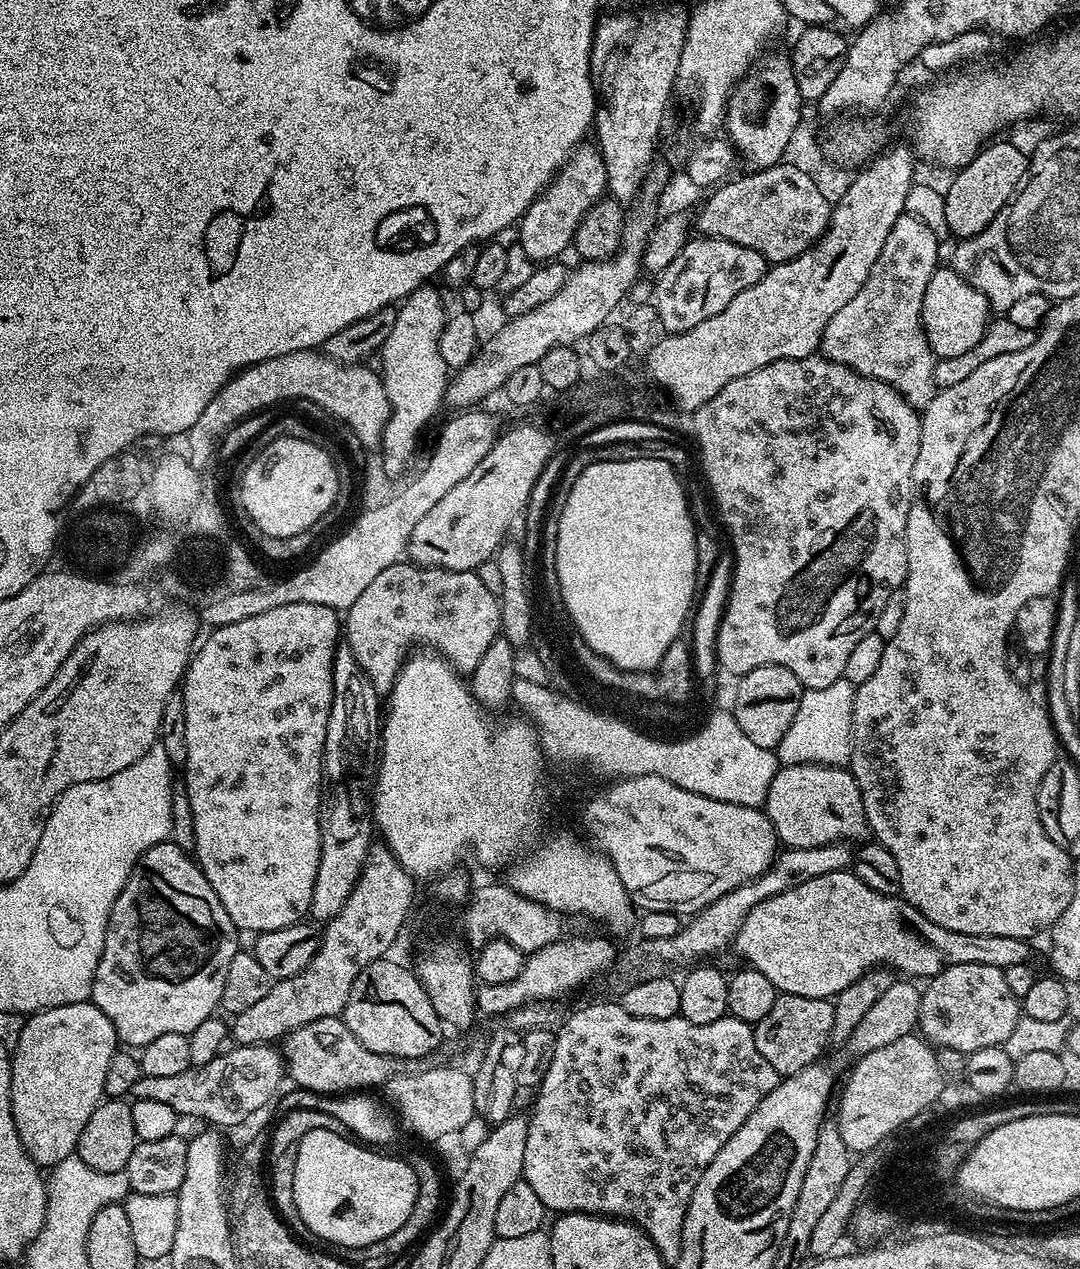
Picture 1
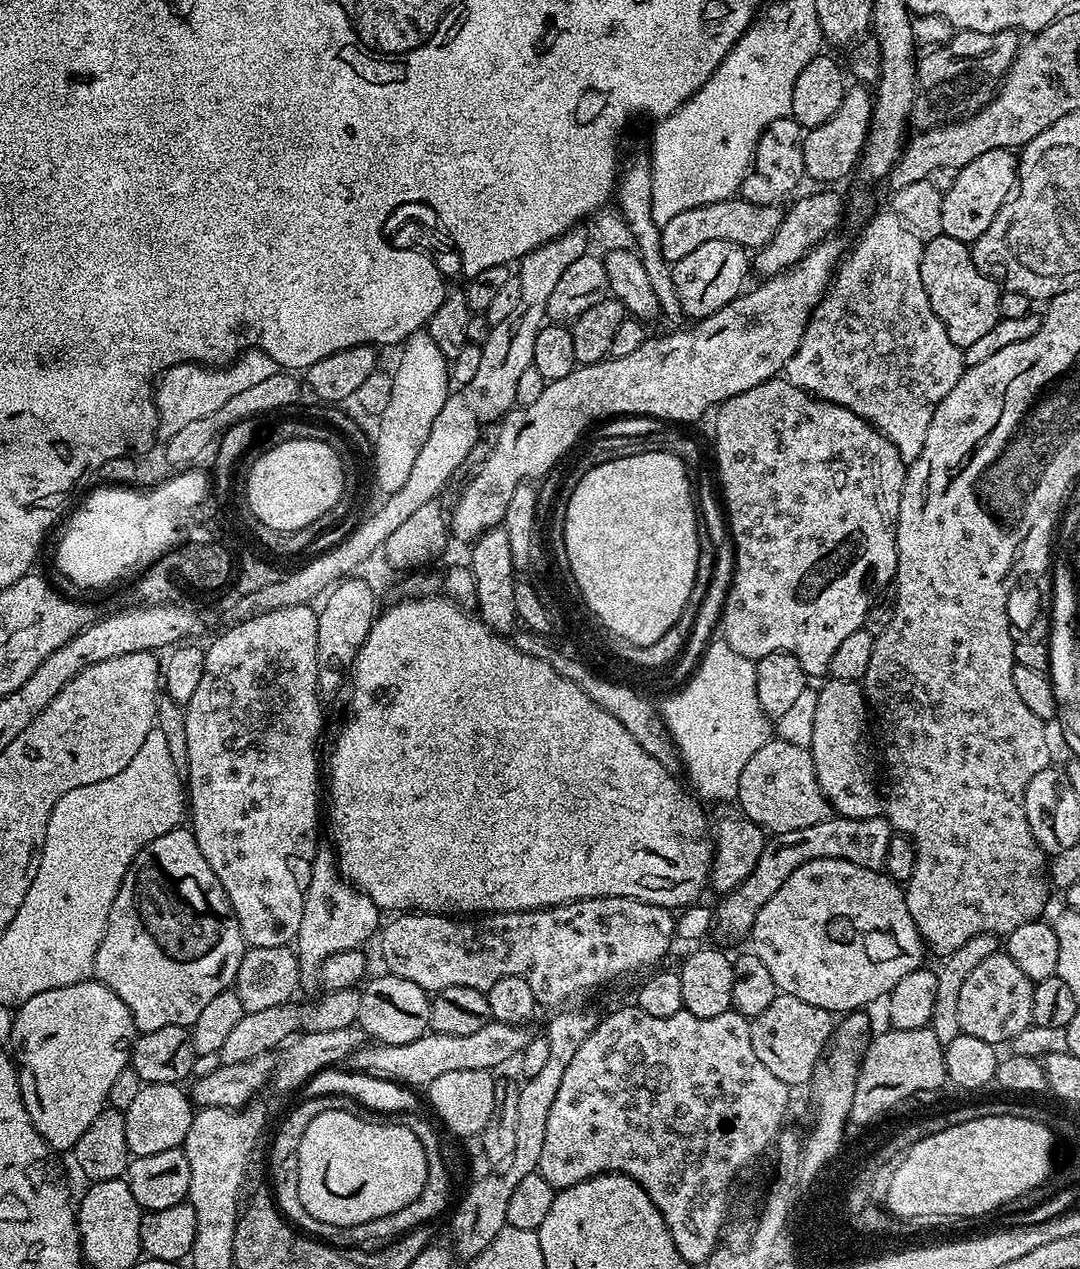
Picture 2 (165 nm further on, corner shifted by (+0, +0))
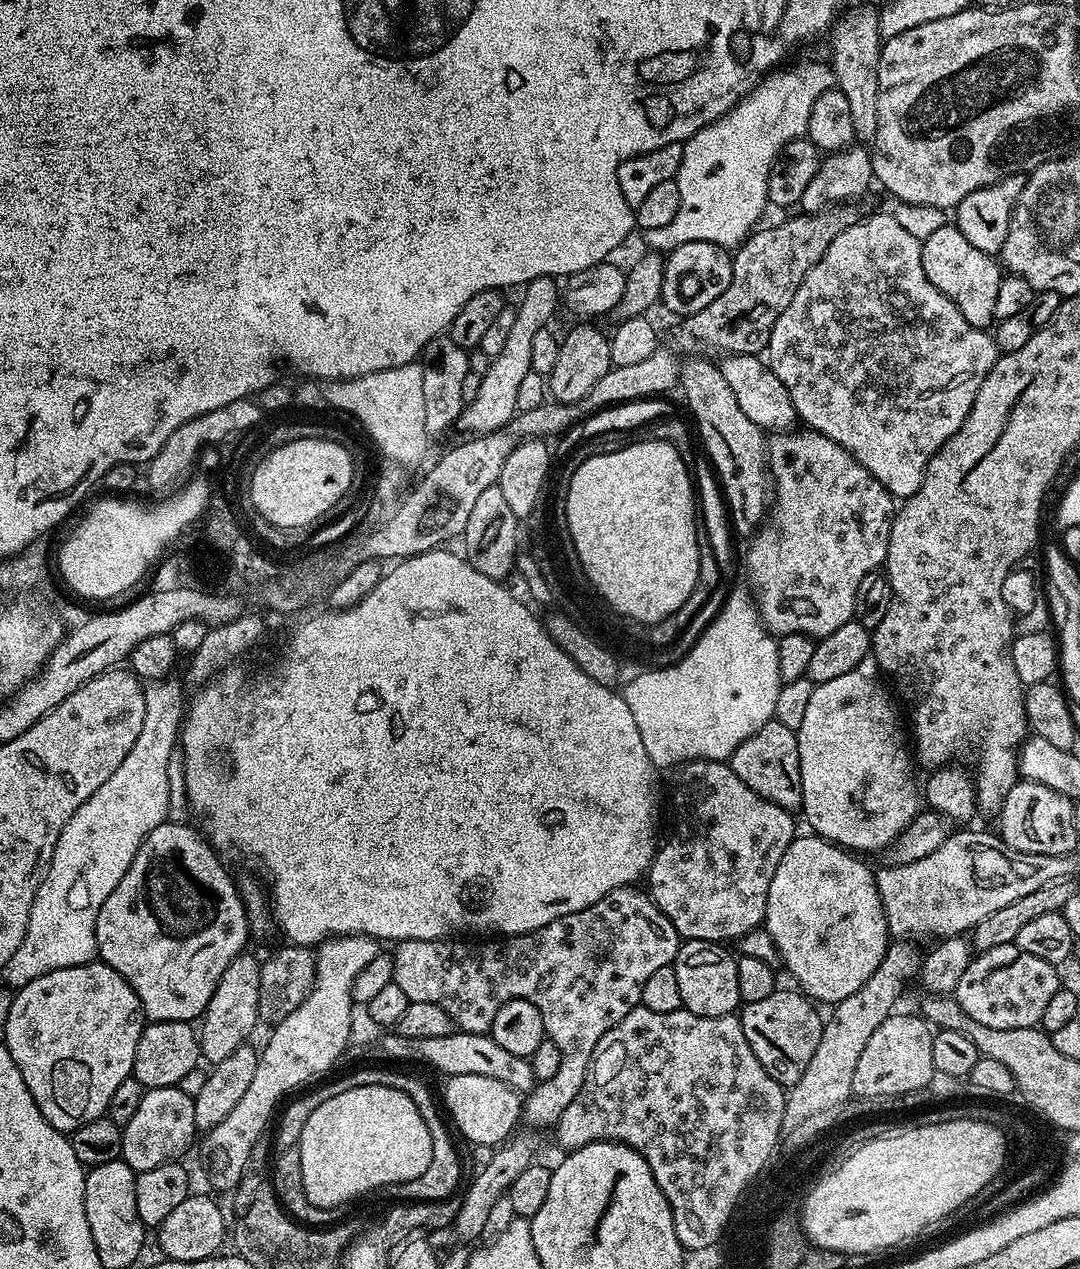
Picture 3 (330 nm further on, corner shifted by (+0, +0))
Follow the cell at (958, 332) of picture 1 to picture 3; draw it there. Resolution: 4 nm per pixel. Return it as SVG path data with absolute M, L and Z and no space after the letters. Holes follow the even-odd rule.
M948 222L924 239L920 249L922 270L926 270L926 278L930 278L930 282L934 282L939 292L946 294L946 298L950 298L950 302L954 302L954 306L962 310L962 318L966 318L970 326L991 329L996 320L994 302L998 299L998 286L1002 275L997 257L987 256L982 250L977 250Z

